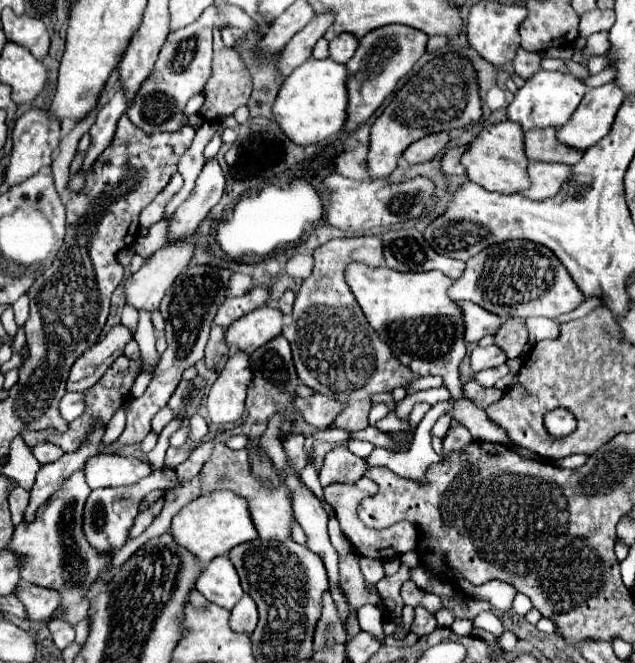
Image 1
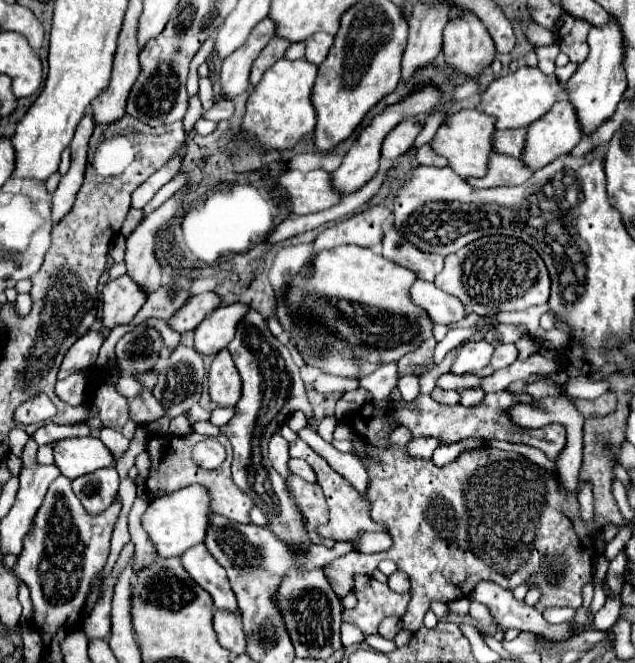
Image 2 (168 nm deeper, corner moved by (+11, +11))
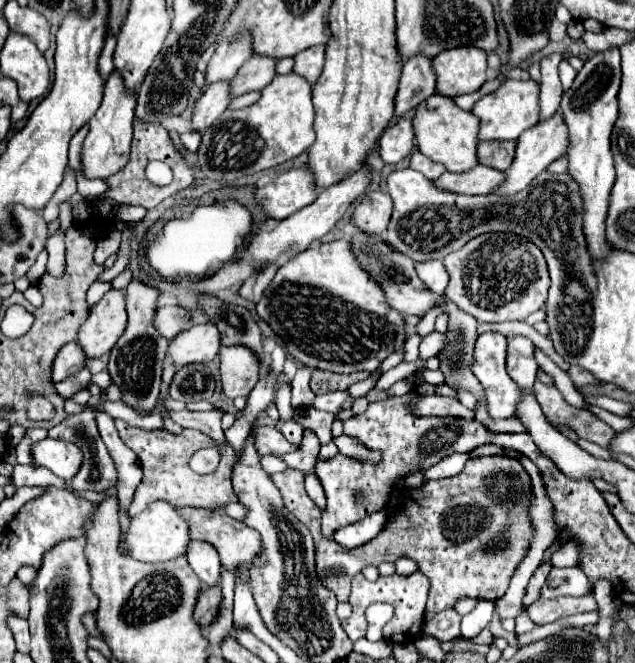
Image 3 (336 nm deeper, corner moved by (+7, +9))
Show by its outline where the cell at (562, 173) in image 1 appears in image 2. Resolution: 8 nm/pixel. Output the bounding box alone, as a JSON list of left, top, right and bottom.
[468,154,534,188]

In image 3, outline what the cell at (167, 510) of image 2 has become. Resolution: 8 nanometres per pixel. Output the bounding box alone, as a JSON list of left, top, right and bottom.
[124,502,190,562]

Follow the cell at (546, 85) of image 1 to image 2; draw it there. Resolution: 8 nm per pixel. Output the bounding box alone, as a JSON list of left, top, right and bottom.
[482,68,564,128]

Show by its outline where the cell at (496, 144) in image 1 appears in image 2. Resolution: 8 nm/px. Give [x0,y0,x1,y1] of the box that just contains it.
[432,110,494,180]

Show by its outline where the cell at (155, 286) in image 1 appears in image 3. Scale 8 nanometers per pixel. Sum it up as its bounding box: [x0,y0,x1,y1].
[78,290,126,360]

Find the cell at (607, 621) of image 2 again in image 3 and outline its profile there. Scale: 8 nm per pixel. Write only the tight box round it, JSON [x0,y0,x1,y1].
[542,568,592,598]

